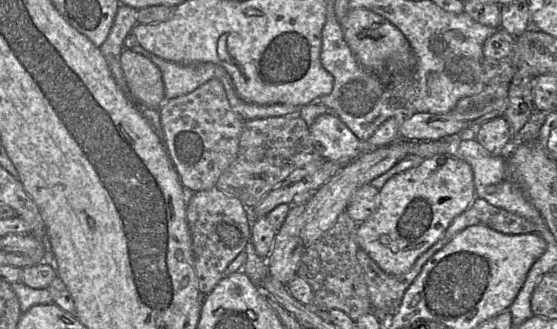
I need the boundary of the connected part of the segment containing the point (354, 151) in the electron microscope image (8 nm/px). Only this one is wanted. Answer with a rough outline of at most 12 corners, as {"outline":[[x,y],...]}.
{"outline":[[333,112],[309,126],[326,160],[350,162],[364,143]]}

